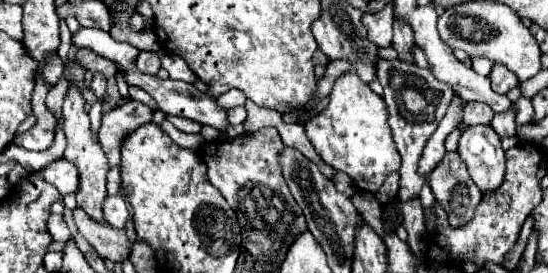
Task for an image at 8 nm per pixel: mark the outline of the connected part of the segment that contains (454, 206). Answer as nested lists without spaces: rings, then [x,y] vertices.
[[[459,153],[445,155],[445,159],[437,165],[437,171],[429,175],[429,187],[435,201],[447,213],[451,227],[467,225],[483,197],[483,193],[477,191],[477,185],[469,179],[467,167],[459,159]]]

